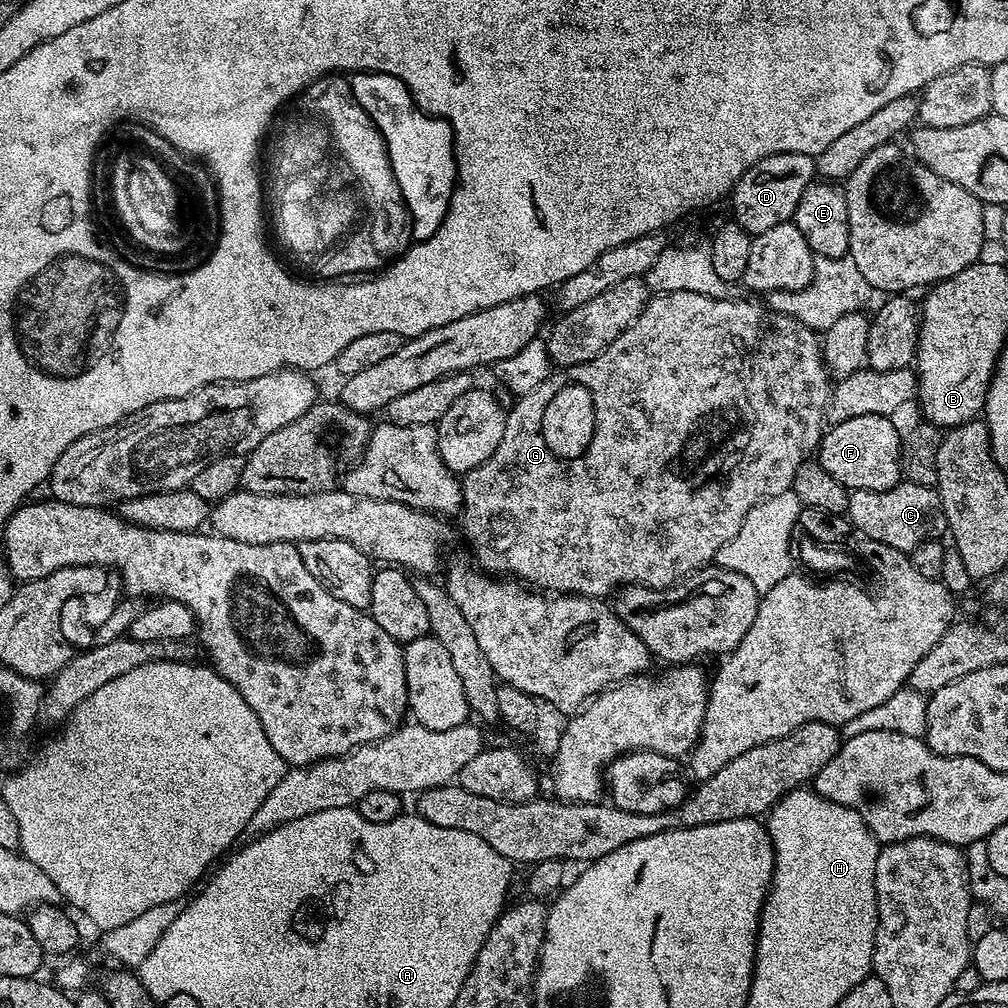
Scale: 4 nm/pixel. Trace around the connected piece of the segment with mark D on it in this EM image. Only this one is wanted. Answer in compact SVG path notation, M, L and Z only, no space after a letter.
M783 152L782 154L774 154L773 156L762 158L750 170L746 170L746 174L742 174L742 178L734 185L730 193L732 212L736 215L737 220L735 223L752 236L771 230L773 226L789 223L795 217L798 198L802 198L806 186L813 183L815 176L816 161L806 154Z

